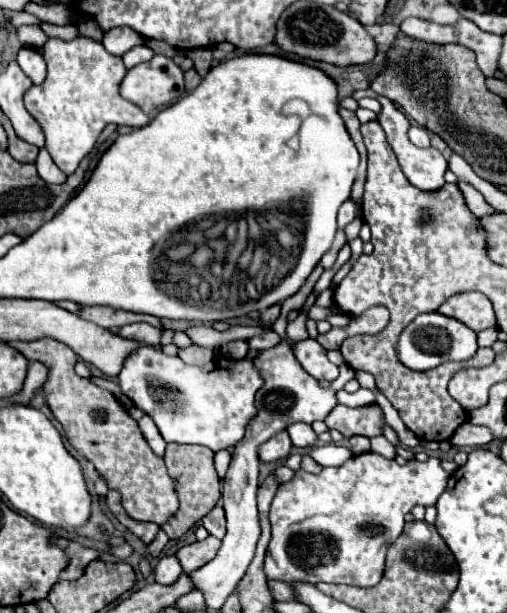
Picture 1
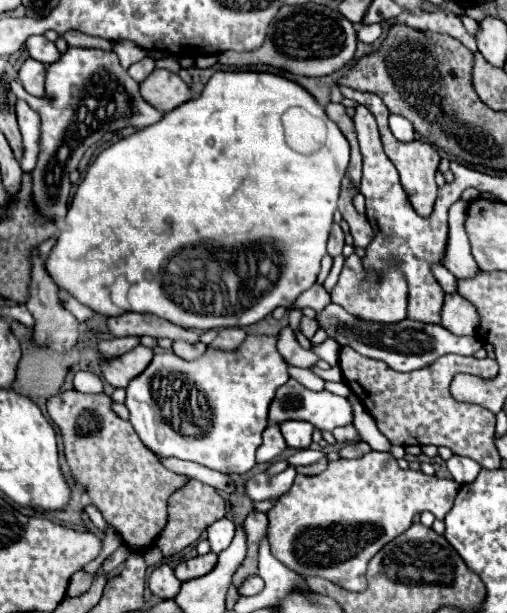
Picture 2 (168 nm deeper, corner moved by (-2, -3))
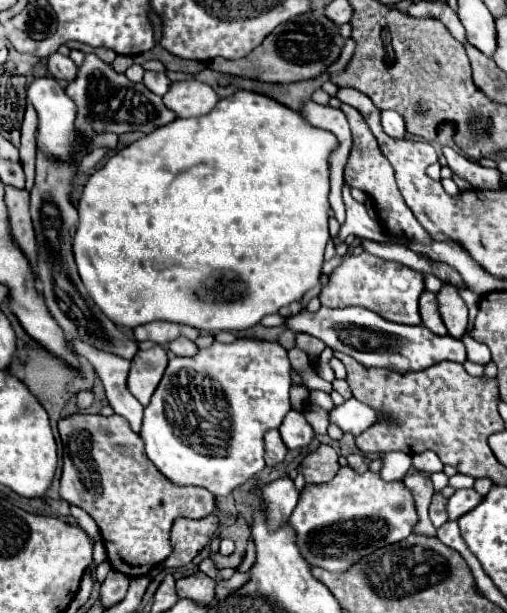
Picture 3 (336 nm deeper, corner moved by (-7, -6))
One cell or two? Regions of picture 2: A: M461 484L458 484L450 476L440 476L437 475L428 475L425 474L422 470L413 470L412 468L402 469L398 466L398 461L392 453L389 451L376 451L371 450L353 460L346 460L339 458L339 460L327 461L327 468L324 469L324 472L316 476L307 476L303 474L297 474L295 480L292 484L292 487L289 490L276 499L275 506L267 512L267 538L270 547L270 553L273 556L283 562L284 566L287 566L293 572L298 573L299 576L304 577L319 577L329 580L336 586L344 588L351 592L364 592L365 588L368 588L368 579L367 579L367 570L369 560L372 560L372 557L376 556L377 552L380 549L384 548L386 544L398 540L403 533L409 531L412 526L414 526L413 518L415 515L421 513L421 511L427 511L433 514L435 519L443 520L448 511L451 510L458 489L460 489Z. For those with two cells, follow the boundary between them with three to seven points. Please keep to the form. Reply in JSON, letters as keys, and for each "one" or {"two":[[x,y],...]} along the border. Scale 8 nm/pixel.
{"A":"one"}

